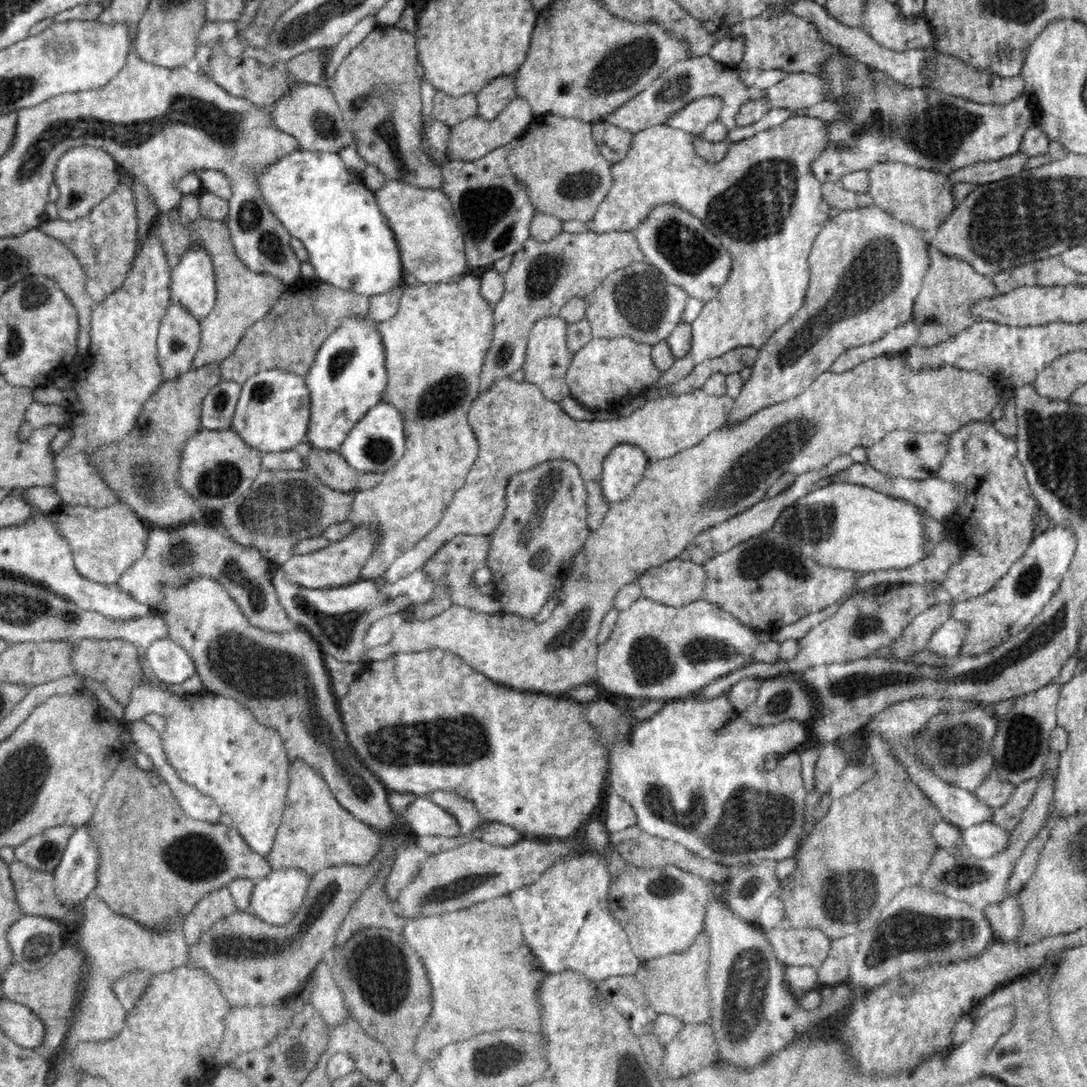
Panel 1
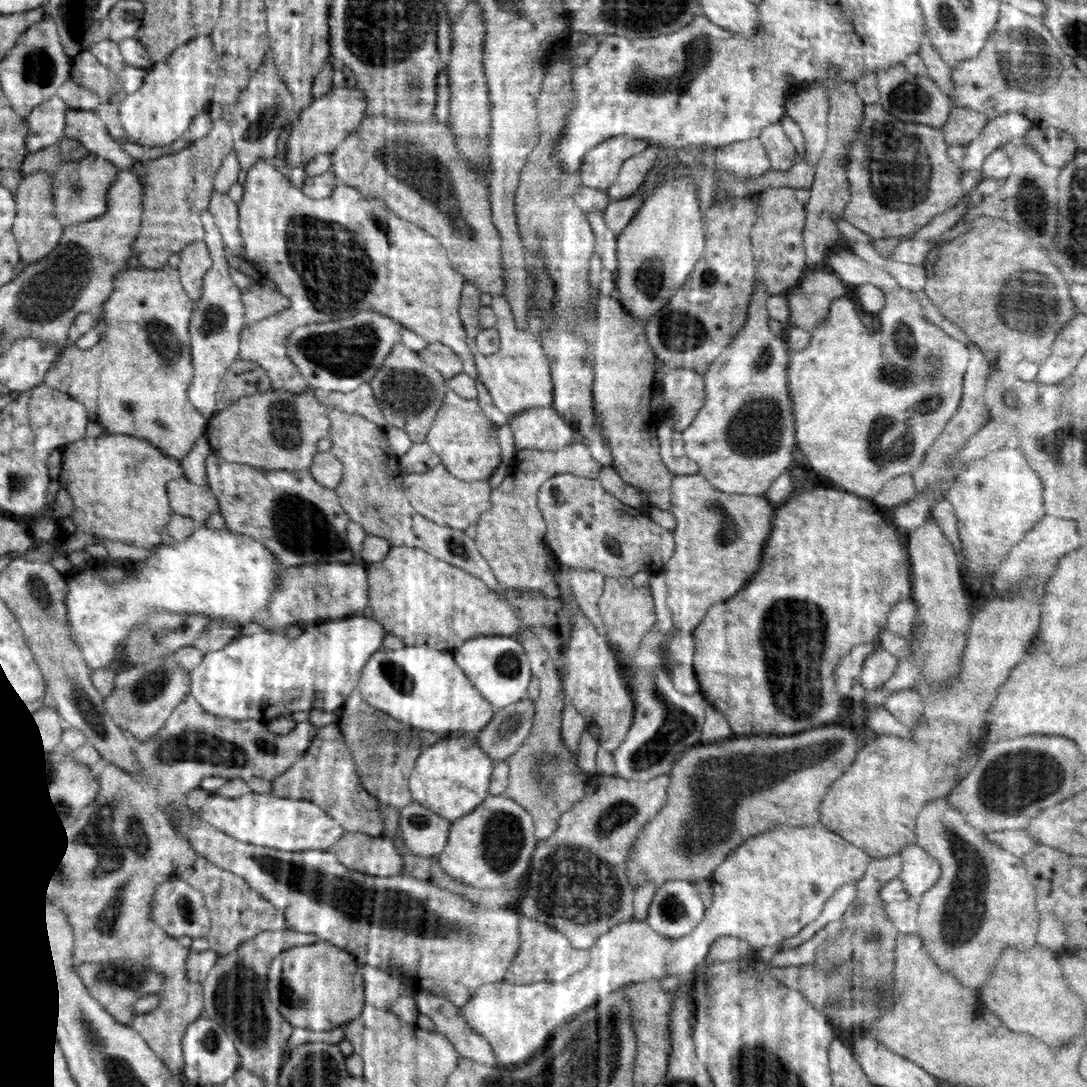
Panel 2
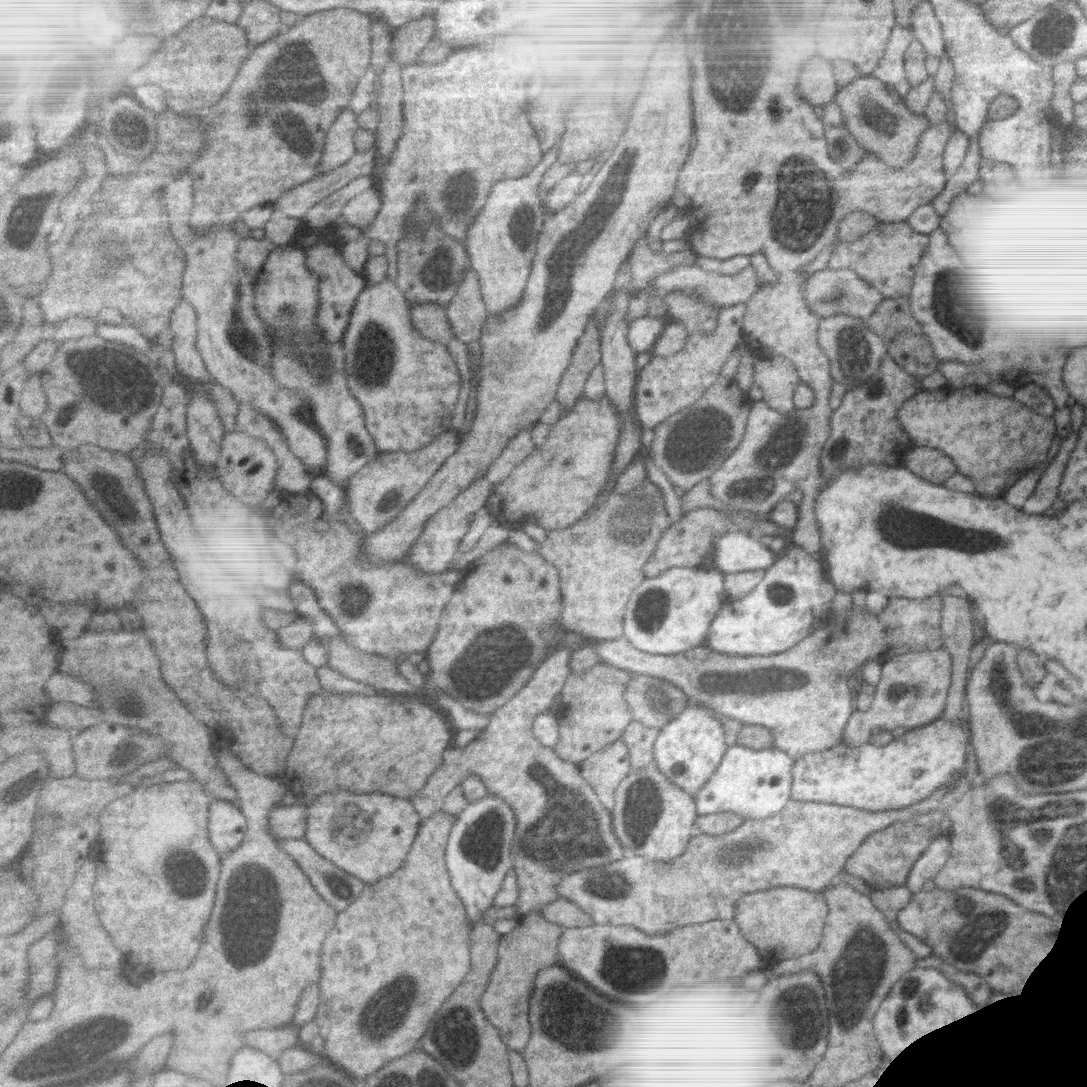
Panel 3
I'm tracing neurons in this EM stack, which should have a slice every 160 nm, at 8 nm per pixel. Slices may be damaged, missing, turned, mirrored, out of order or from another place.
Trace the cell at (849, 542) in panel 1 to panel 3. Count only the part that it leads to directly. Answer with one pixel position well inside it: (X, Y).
(500, 244)

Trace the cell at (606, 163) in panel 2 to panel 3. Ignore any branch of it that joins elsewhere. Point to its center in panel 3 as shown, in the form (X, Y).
(465, 122)

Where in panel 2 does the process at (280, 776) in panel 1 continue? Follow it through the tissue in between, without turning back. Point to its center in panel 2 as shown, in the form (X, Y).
(767, 892)

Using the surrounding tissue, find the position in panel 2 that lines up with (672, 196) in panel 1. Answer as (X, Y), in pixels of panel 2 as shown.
(303, 342)

